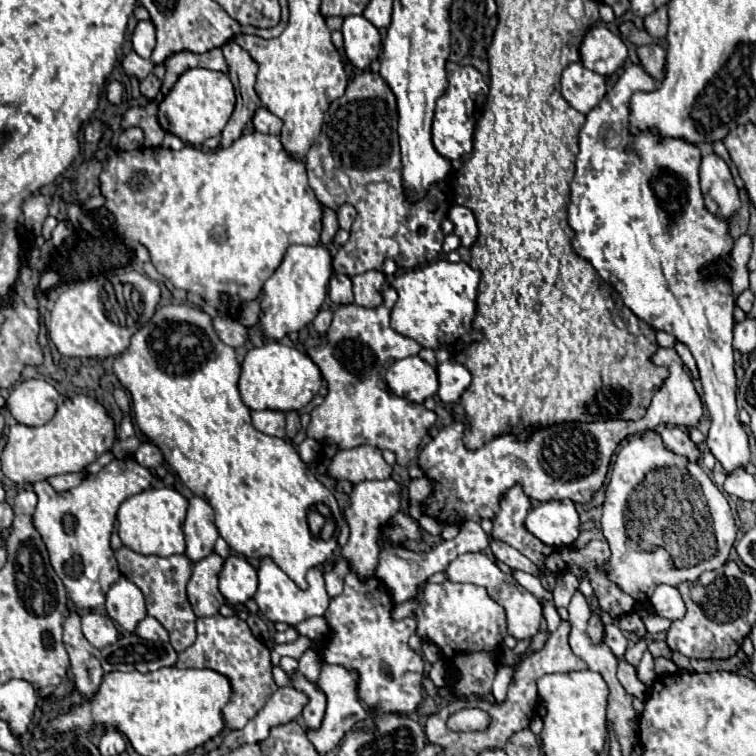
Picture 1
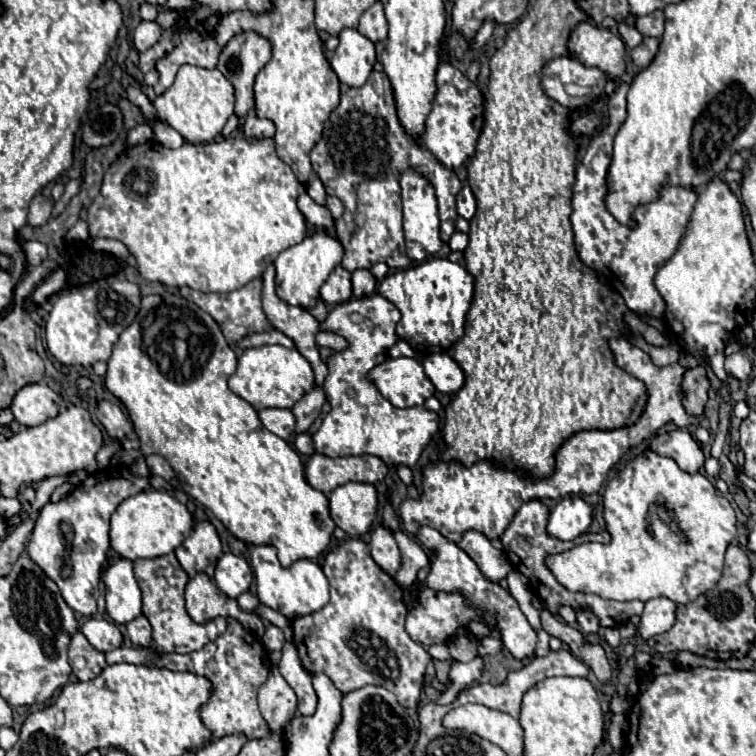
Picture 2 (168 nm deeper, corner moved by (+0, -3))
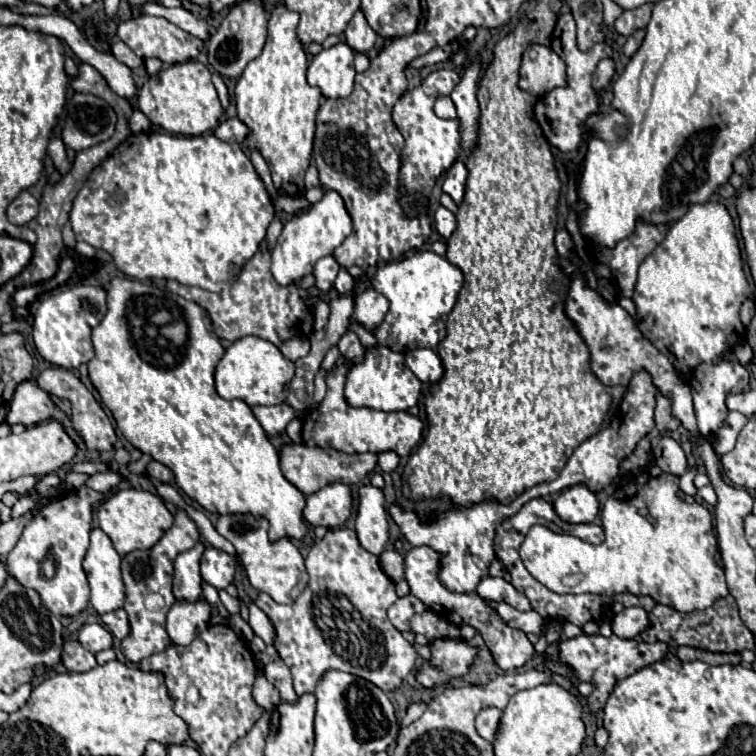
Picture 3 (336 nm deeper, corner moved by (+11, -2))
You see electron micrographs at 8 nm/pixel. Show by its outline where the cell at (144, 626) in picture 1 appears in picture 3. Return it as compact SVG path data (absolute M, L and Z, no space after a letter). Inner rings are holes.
M116 609L116 611L110 611L110 613L104 613L100 615L100 619L104 621L104 625L110 629L110 633L116 637L116 639L124 639L130 631L128 627L128 615L124 609Z

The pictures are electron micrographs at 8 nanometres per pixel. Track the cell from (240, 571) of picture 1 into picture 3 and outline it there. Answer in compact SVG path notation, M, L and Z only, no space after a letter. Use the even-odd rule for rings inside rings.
M210 545L206 547L200 559L200 573L206 583L210 583L216 589L226 589L226 585L230 585L234 579L234 571L236 563L228 553Z

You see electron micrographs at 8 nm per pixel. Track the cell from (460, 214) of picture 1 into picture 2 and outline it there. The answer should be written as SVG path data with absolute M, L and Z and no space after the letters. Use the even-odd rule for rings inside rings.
M467 184L457 196L457 214L465 220L471 220L475 216L475 196L471 194L471 188L467 188Z

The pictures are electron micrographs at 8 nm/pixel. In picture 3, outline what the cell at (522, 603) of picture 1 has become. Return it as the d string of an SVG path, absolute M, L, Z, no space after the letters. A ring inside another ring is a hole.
M412 547L406 555L404 555L404 579L410 585L410 593L414 597L418 597L430 611L442 615L444 619L456 623L458 627L462 625L472 625L474 629L478 629L496 661L496 665L504 671L512 671L512 669L520 669L522 665L526 665L532 657L534 657L534 645L528 641L526 633L520 629L512 629L508 627L498 615L496 611L484 601L480 599L476 593L472 595L456 595L452 591L448 591L438 579L436 579L436 571L438 571L438 563L440 563L440 555L436 555L436 551L432 551L430 547Z

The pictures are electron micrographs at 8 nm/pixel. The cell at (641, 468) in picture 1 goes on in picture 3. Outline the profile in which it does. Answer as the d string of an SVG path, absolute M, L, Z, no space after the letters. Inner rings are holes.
M657 465L642 471L628 479L626 483L616 487L608 501L602 507L602 528L606 533L604 543L590 545L570 534L558 534L544 525L534 525L524 543L520 545L520 557L530 571L530 575L546 585L554 593L598 593L598 595L616 595L616 593L632 593L632 595L650 595L656 603L674 607L676 611L690 613L710 607L716 599L728 595L724 569L716 565L716 533L712 525L712 513L692 503L688 505L684 499L676 497L678 477L663 472Z

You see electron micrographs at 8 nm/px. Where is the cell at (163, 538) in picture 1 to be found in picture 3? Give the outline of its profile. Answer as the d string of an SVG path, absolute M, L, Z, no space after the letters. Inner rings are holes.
M118 489L98 507L100 529L112 539L118 555L126 555L136 549L150 549L158 539L172 527L172 513L166 509L164 501L158 495L152 495L142 489Z

